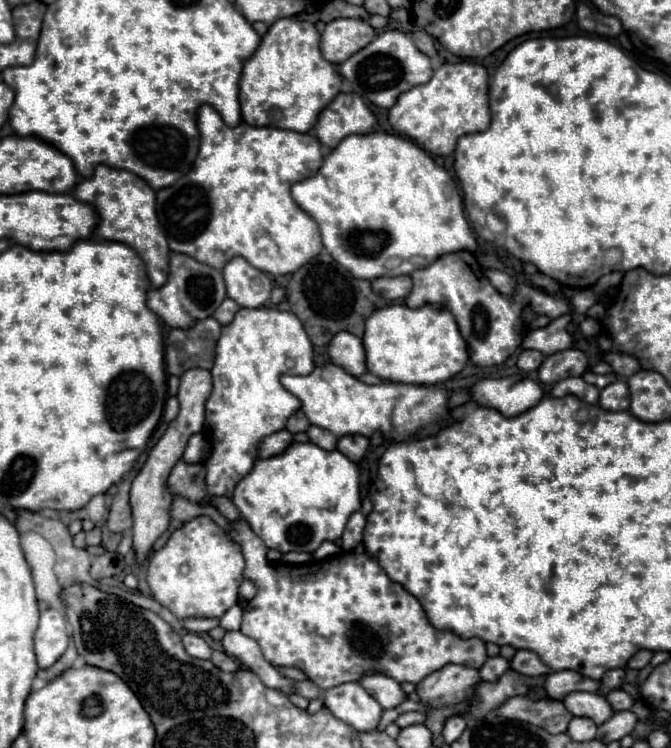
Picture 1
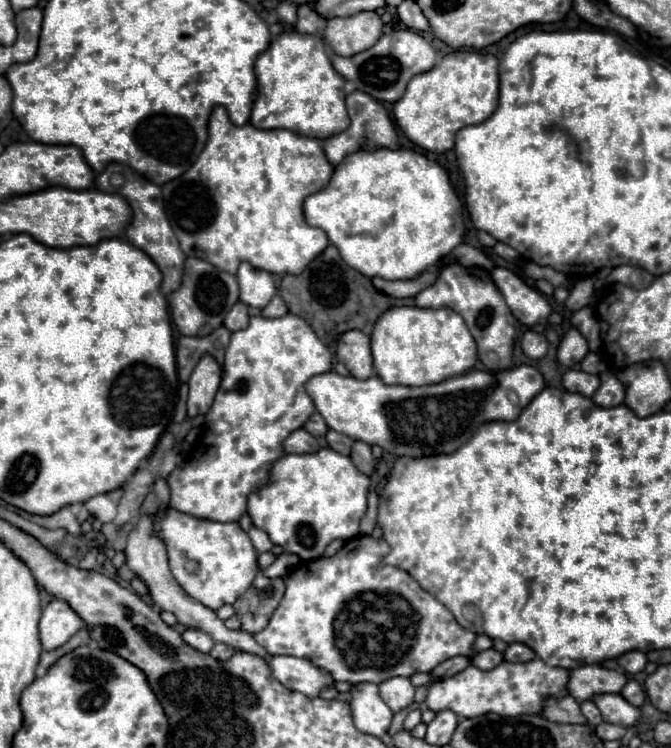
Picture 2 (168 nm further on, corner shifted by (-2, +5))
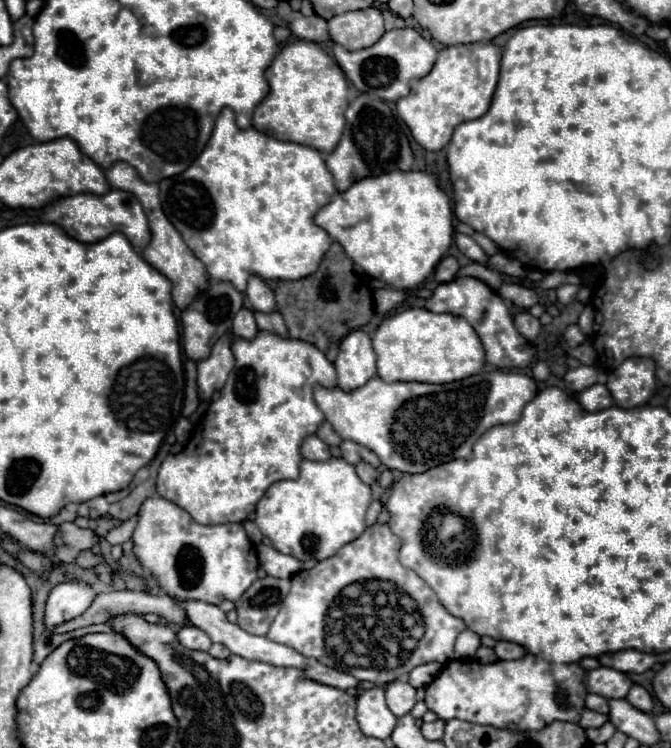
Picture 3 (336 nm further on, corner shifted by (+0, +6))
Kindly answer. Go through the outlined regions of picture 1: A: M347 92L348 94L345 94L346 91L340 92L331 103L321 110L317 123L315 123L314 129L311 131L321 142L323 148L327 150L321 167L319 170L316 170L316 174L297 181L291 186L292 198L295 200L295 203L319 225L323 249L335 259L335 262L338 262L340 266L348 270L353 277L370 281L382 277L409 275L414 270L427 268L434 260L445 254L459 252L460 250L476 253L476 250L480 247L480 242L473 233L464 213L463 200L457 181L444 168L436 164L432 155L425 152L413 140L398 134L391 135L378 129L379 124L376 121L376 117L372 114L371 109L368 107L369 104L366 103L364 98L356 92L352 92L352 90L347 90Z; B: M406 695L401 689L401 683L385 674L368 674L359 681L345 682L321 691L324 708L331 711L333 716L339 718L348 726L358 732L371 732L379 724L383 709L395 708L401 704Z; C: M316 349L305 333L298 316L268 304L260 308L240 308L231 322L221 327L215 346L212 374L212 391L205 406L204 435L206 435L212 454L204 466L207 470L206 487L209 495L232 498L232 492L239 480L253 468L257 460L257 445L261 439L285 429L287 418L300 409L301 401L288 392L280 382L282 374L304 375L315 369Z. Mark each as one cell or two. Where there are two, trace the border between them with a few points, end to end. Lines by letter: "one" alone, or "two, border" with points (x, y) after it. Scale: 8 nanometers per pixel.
A: two, border (376, 128), (367, 133), (348, 134), (327, 150)
B: two, border (358, 681), (370, 695), (383, 708)
C: one

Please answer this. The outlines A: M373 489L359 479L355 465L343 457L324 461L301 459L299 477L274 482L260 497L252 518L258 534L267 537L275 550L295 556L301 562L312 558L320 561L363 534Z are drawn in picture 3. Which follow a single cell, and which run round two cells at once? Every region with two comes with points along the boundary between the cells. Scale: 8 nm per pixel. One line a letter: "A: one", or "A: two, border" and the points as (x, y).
A: one

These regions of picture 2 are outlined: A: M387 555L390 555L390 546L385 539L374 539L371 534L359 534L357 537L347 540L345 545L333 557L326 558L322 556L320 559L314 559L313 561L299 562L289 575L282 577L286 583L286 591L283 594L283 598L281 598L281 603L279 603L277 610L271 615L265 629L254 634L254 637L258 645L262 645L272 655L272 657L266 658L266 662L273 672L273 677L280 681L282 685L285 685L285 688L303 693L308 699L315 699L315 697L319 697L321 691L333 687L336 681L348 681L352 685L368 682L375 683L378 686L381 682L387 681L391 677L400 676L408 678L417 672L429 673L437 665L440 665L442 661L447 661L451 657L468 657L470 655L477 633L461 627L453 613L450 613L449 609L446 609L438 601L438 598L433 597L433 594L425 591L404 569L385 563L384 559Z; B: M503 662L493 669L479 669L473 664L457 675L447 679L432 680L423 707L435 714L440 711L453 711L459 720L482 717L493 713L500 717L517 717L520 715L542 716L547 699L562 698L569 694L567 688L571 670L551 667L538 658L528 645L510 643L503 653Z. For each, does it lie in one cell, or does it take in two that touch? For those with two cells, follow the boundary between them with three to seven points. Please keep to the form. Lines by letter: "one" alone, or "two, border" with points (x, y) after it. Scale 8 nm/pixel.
A: two, border (272, 656), (284, 654), (308, 658), (317, 667), (325, 669), (335, 681)
B: two, border (536, 656), (524, 662), (503, 660)

